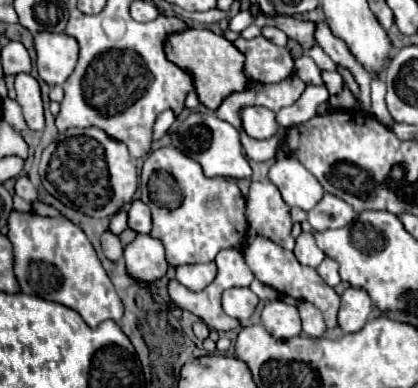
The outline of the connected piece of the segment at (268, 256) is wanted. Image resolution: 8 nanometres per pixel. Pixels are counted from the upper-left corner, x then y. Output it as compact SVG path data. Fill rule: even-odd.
M256 237L254 243L246 247L246 261L248 261L248 267L252 269L252 273L256 275L256 279L260 279L262 283L270 285L272 289L276 289L284 295L290 295L290 297L300 299L300 301L308 301L314 307L318 307L324 315L328 329L334 329L338 325L336 313L340 309L340 295L322 281L322 277L318 275L316 269L298 263L298 259L294 257L292 251L282 249L278 243L270 241L266 237Z

